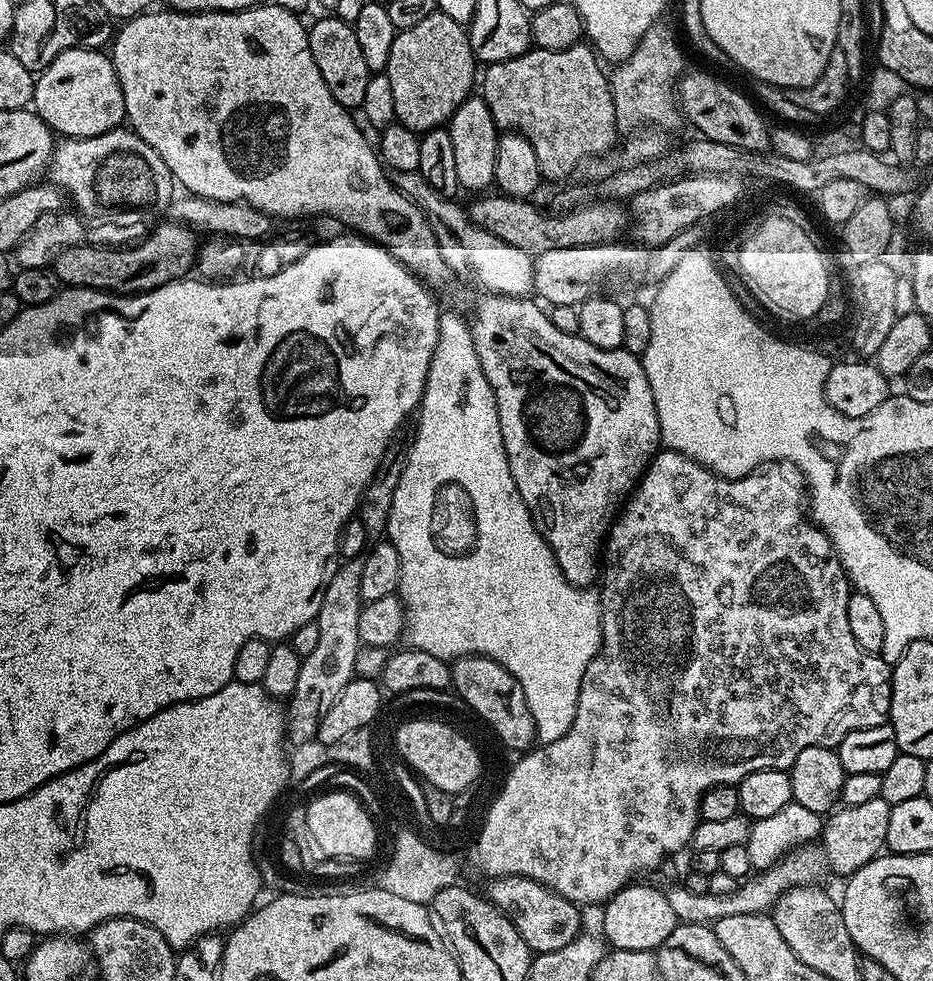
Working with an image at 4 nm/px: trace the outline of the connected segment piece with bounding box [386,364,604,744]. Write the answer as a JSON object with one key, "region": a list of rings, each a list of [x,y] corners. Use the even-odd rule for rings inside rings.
{"region":[[[480,364],[477,368],[462,368],[462,376],[452,376],[452,384],[426,385],[424,388],[424,399],[420,401],[420,407],[418,409],[418,417],[419,416],[420,421],[416,424],[416,437],[413,438],[412,449],[408,452],[408,465],[403,465],[403,467],[400,468],[398,486],[394,490],[394,502],[390,506],[388,527],[386,529],[387,539],[398,550],[400,561],[402,562],[398,595],[400,599],[404,601],[407,643],[413,648],[426,650],[426,654],[434,654],[434,658],[442,658],[446,661],[451,661],[453,658],[459,658],[461,656],[485,656],[486,658],[490,658],[494,662],[501,664],[502,667],[504,667],[504,669],[507,670],[514,679],[516,679],[518,686],[522,686],[522,694],[526,694],[526,702],[530,706],[530,714],[534,718],[534,726],[536,727],[536,740],[539,741],[540,744],[549,744],[550,742],[554,742],[558,738],[562,738],[562,734],[566,734],[566,730],[570,730],[570,726],[574,722],[576,711],[578,710],[578,694],[580,693],[580,687],[582,686],[582,674],[586,674],[586,666],[590,666],[590,662],[598,654],[600,643],[604,641],[602,638],[602,622],[600,621],[599,591],[593,590],[591,587],[576,588],[568,582],[562,574],[562,570],[558,566],[556,556],[550,550],[550,546],[542,538],[540,531],[536,529],[536,523],[532,521],[532,515],[526,506],[526,502],[522,502],[522,494],[518,494],[518,486],[514,486],[514,474],[510,474],[510,462],[508,461],[508,455],[504,449],[504,443],[502,442],[502,426],[498,422],[498,406],[496,405],[496,399],[494,398],[494,390],[490,386],[490,382],[486,382],[486,374],[482,374],[482,366]],[[432,480],[460,480],[460,484],[468,484],[468,492],[476,492],[476,516],[480,516],[480,548],[476,548],[476,556],[468,556],[468,560],[444,560],[444,556],[440,556],[440,552],[436,552],[436,548],[432,548],[432,540],[428,540],[428,512],[432,512]]]}

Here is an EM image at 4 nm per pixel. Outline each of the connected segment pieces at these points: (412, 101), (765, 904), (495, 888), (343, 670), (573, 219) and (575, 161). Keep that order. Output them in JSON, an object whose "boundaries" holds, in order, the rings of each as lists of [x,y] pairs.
{"boundaries":[[[[437,10],[430,14],[430,18],[418,22],[418,26],[410,26],[410,30],[397,32],[394,46],[390,46],[390,62],[386,73],[390,80],[391,93],[394,94],[396,120],[413,132],[423,134],[431,128],[447,125],[462,101],[468,99],[473,91],[472,83],[475,80],[477,83],[478,80],[478,61],[470,50],[465,25],[454,22],[454,18],[446,18],[446,14]]],[[[808,843],[785,853],[769,868],[749,875],[743,882],[737,883],[736,889],[728,894],[714,894],[709,891],[696,894],[683,886],[677,886],[677,888],[667,889],[666,895],[677,921],[685,924],[711,925],[722,918],[730,918],[733,914],[767,913],[783,892],[798,886],[816,884],[823,878],[824,872],[826,873],[826,865],[823,851],[815,843]]],[[[498,876],[487,881],[488,899],[495,908],[507,916],[508,921],[522,934],[522,942],[533,953],[559,950],[582,932],[580,927],[581,909],[566,898],[562,898],[546,885],[534,882],[525,876]]],[[[360,558],[344,560],[330,578],[326,594],[322,594],[322,606],[314,621],[318,626],[318,646],[301,659],[298,686],[294,686],[286,704],[286,740],[289,745],[308,746],[316,740],[316,731],[326,710],[334,706],[338,694],[342,694],[357,675],[356,659],[362,651],[358,638],[358,614],[366,603],[362,598],[363,565]]],[[[484,194],[472,205],[467,205],[469,219],[482,230],[489,231],[495,237],[527,252],[532,258],[546,254],[546,250],[562,250],[564,246],[590,246],[591,244],[607,244],[615,241],[616,236],[626,224],[626,208],[623,203],[613,202],[611,199],[597,199],[587,203],[572,212],[558,212],[551,210],[543,212],[532,205],[531,199],[515,200],[513,196]]],[[[581,42],[566,50],[542,50],[533,47],[518,58],[506,62],[489,64],[483,69],[482,95],[488,103],[490,114],[497,129],[521,132],[534,146],[538,157],[540,175],[545,181],[560,180],[568,176],[583,160],[604,152],[618,137],[612,85],[606,72],[600,69],[601,61],[597,53],[587,43]]]]}

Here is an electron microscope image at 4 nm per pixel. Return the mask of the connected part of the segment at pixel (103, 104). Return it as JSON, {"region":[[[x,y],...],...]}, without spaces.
{"region":[[[71,48],[36,76],[31,107],[37,116],[64,138],[97,136],[125,123],[124,99],[111,59],[95,48]]]}

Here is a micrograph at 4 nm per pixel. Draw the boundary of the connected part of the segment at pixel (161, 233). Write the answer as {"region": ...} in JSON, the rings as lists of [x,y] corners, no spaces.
{"region":[[[160,222],[149,235],[123,248],[97,248],[87,242],[59,252],[54,271],[61,285],[95,288],[98,292],[135,294],[149,292],[172,280],[187,277],[193,271],[198,251],[198,236],[190,228],[175,222]]]}

